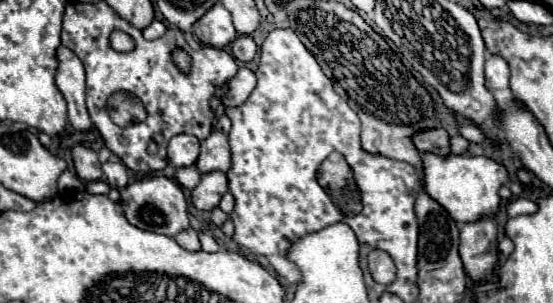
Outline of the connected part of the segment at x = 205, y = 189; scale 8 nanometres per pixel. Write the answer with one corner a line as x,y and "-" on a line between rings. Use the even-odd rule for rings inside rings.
219,170
201,176
201,182
191,190
191,202
197,210
217,208
221,196
227,192
227,176

